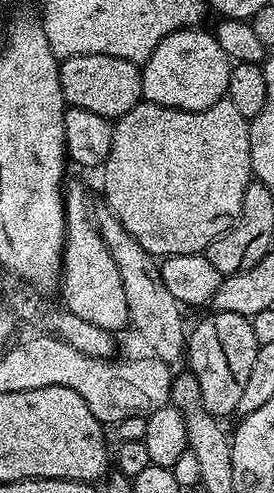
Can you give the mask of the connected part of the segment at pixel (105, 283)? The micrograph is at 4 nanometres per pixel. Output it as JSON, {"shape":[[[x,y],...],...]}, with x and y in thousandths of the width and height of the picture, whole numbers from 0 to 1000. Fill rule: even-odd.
{"shape":[[[245,367],[234,377],[241,420],[241,485],[226,505],[226,554],[219,590],[237,627],[255,629],[292,649],[350,657],[405,673],[464,667],[474,651],[467,609],[453,609],[453,576],[438,568],[438,544],[409,527],[409,511],[358,475],[347,444],[328,442],[328,402],[285,369]]]}

